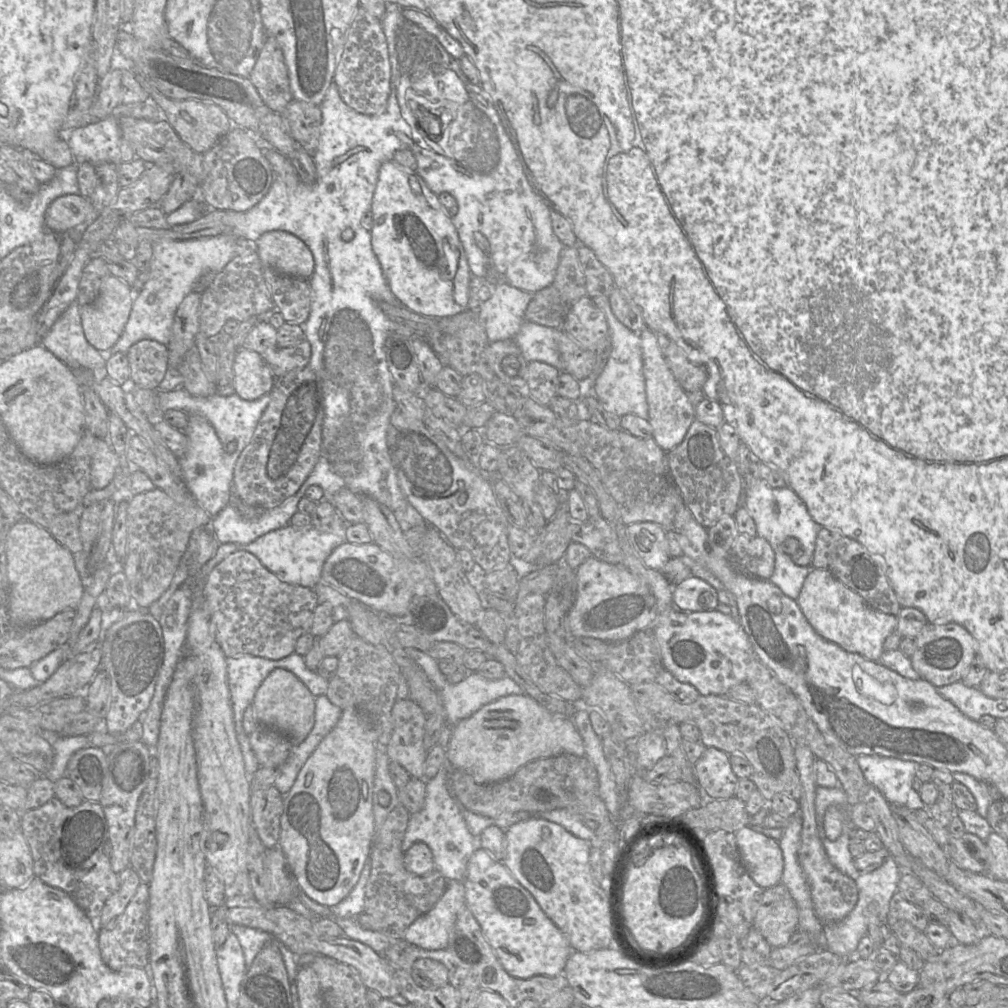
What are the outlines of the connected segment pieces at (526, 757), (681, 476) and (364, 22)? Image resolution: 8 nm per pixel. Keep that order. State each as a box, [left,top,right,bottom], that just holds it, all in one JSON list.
[[446,694,585,784],[667,419,745,529],[333,7,391,115]]

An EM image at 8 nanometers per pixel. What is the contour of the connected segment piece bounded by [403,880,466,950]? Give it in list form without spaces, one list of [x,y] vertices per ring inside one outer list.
[[[449,880],[438,902],[407,928],[403,940],[425,950],[446,949],[458,913],[465,905],[464,882]]]

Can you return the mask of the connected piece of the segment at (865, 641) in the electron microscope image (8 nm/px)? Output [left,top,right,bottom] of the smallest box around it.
[796,569,897,661]

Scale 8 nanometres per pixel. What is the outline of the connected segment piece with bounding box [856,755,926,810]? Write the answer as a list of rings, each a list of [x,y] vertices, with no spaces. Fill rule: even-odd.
[[[880,755],[856,756],[866,782],[877,788],[891,805],[911,810],[926,807],[912,787],[919,763]]]

